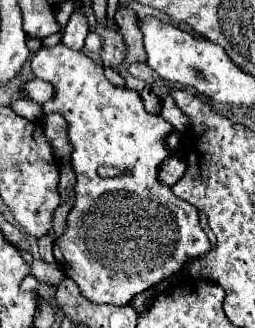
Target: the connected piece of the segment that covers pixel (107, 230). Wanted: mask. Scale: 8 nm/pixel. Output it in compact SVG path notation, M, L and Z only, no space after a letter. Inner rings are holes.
M58 43L50 49L40 49L32 57L32 71L38 79L46 79L56 87L56 93L50 101L46 101L44 113L62 113L68 121L68 137L74 147L72 165L76 171L76 203L68 215L66 231L60 239L54 241L54 257L60 263L62 271L78 285L80 293L94 303L108 305L130 305L132 297L158 285L162 279L168 279L176 271L180 271L190 259L204 255L210 251L210 241L200 227L200 215L194 205L178 199L170 187L158 181L158 171L164 159L172 155L166 145L166 137L174 131L174 127L162 119L160 115L152 115L144 111L144 103L134 89L114 87L98 61L90 59L80 51L72 51L66 45ZM100 165L120 167L124 173L120 177L102 179L96 169ZM100 227L100 237L90 235L90 229Z

